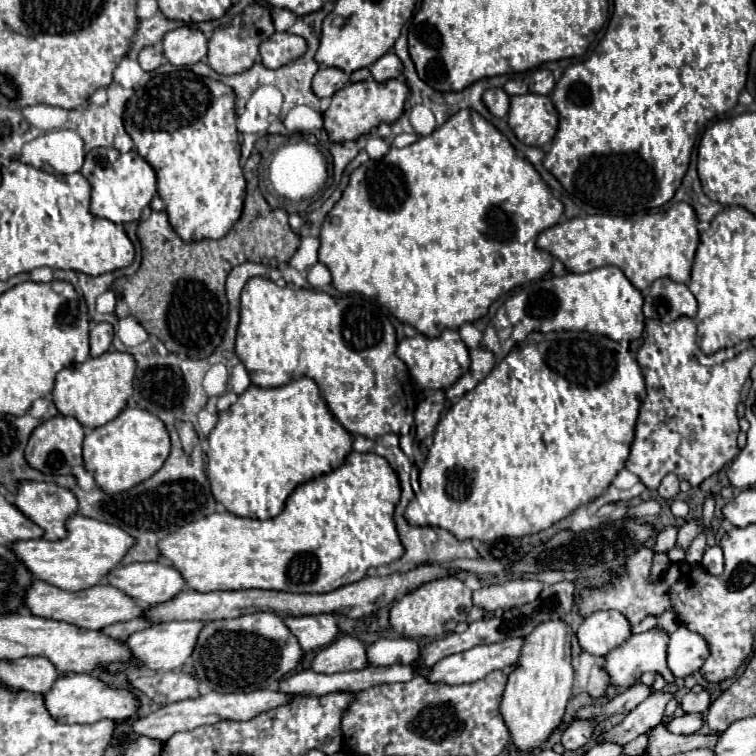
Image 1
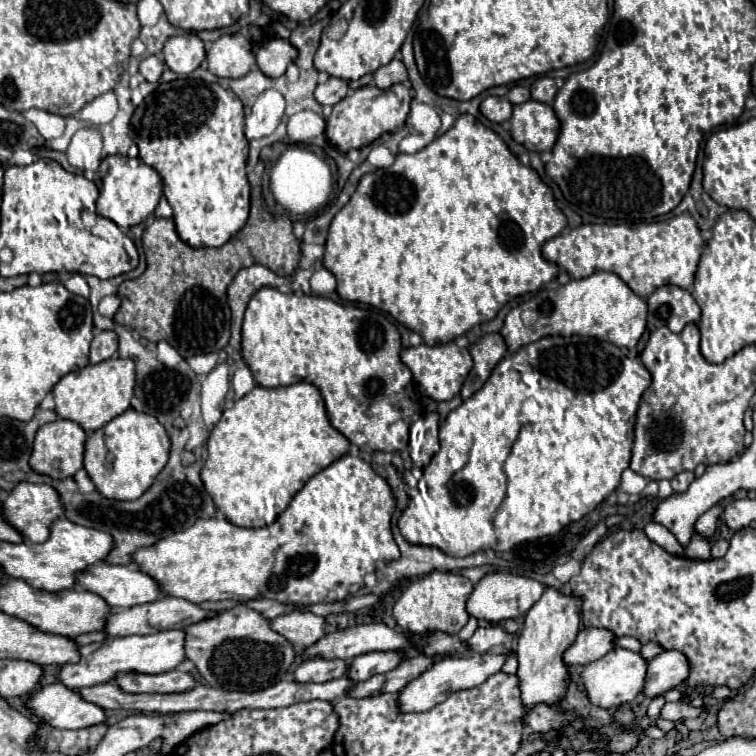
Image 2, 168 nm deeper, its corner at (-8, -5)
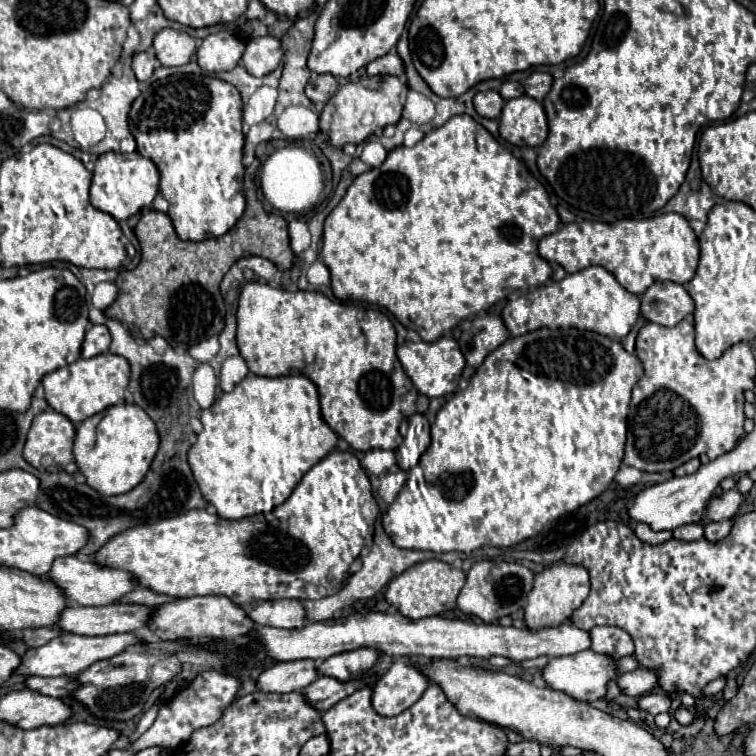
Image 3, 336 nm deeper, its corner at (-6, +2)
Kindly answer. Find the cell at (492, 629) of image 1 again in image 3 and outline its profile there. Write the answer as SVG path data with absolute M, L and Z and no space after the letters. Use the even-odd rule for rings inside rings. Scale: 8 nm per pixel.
M319 676L315 680L315 684L309 684L303 690L303 694L311 702L311 706L315 706L319 712L325 712L331 706L335 706L339 700L353 694L355 690L359 690L363 686L373 686L375 682L377 682L377 676L363 676L363 678L351 680L351 682L341 682L331 676Z

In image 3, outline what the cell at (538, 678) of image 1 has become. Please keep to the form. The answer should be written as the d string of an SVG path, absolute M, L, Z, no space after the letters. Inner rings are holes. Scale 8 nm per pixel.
M547 566L541 574L535 574L533 590L527 594L527 606L525 606L525 626L531 630L539 628L557 628L565 620L571 618L575 608L583 604L583 600L589 596L589 574L583 566Z

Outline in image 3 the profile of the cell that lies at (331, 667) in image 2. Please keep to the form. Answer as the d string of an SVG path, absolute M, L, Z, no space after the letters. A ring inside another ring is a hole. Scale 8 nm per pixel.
M295 660L295 662L279 662L267 668L259 680L257 688L263 692L293 692L303 690L307 684L319 678L315 660Z

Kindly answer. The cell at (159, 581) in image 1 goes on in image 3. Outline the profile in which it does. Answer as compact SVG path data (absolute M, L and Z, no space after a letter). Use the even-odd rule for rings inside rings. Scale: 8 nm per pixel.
M77 556L57 558L53 562L53 568L47 574L47 578L57 582L65 590L65 596L71 602L77 602L79 606L105 606L105 604L113 604L113 602L121 600L123 596L127 596L129 592L133 592L137 588L135 580L131 580L131 572L119 572L117 568L103 568L103 564L95 564L93 560L83 562Z

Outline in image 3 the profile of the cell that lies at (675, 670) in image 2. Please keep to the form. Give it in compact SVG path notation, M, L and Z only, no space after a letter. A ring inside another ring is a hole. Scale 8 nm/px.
M637 668L633 672L625 672L619 678L617 686L621 688L623 694L639 698L653 692L657 688L657 680L659 680L659 674L655 672L655 668Z

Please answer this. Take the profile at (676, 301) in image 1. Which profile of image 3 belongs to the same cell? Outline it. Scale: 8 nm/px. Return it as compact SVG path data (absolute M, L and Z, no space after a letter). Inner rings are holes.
M655 282L641 296L643 318L661 326L675 326L685 316L693 314L693 310L693 298L681 284L675 282Z

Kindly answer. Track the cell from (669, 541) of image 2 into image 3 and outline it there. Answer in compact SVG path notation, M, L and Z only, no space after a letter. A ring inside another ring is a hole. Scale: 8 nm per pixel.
M635 524L635 534L639 536L639 540L647 542L647 544L661 544L673 538L673 532L655 532L651 528L647 528L647 524Z

